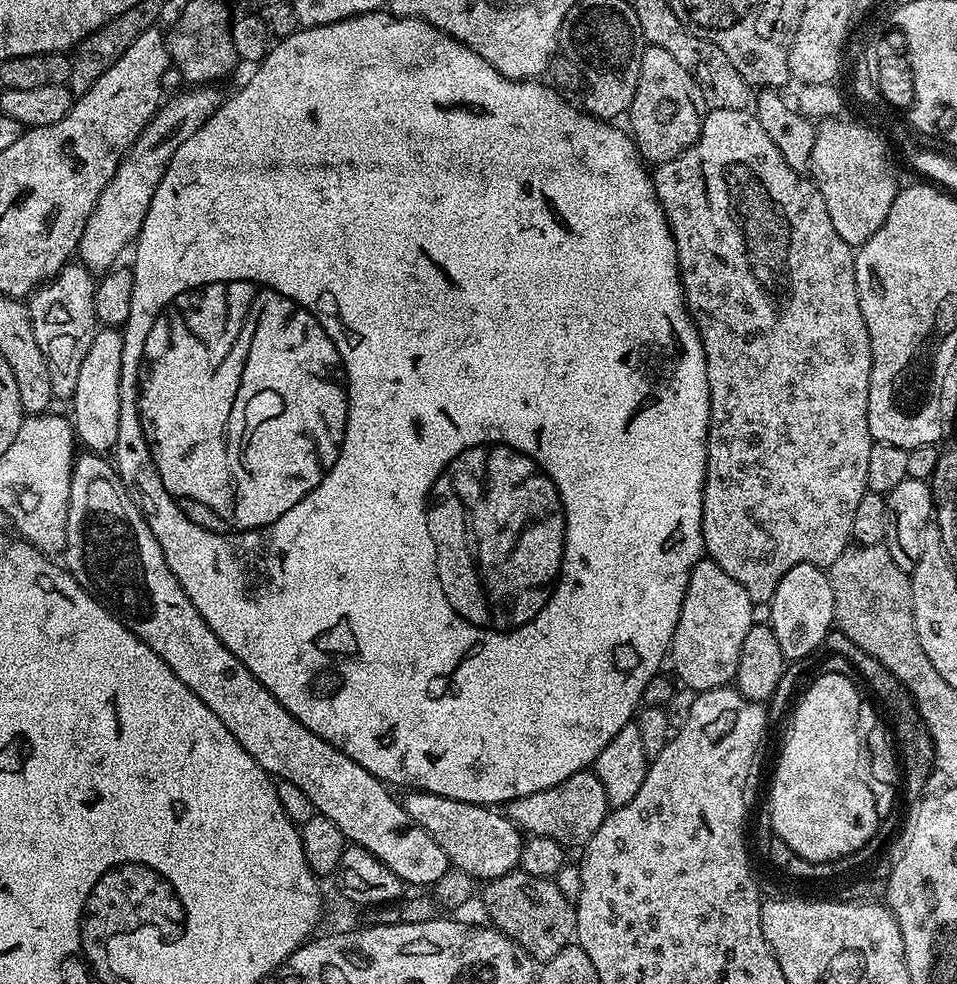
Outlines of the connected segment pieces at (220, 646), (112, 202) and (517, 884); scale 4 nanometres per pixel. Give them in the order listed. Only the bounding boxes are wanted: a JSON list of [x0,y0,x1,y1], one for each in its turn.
[[62,454,450,885],[78,86,222,274],[482,870,576,962]]

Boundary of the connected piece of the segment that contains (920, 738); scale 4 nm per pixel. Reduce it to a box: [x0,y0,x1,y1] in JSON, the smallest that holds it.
[823,630,936,802]

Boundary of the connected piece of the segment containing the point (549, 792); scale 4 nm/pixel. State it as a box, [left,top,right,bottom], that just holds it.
[506,770,610,850]

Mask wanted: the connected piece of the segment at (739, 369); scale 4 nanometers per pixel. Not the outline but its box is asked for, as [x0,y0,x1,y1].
[651,108,874,605]

